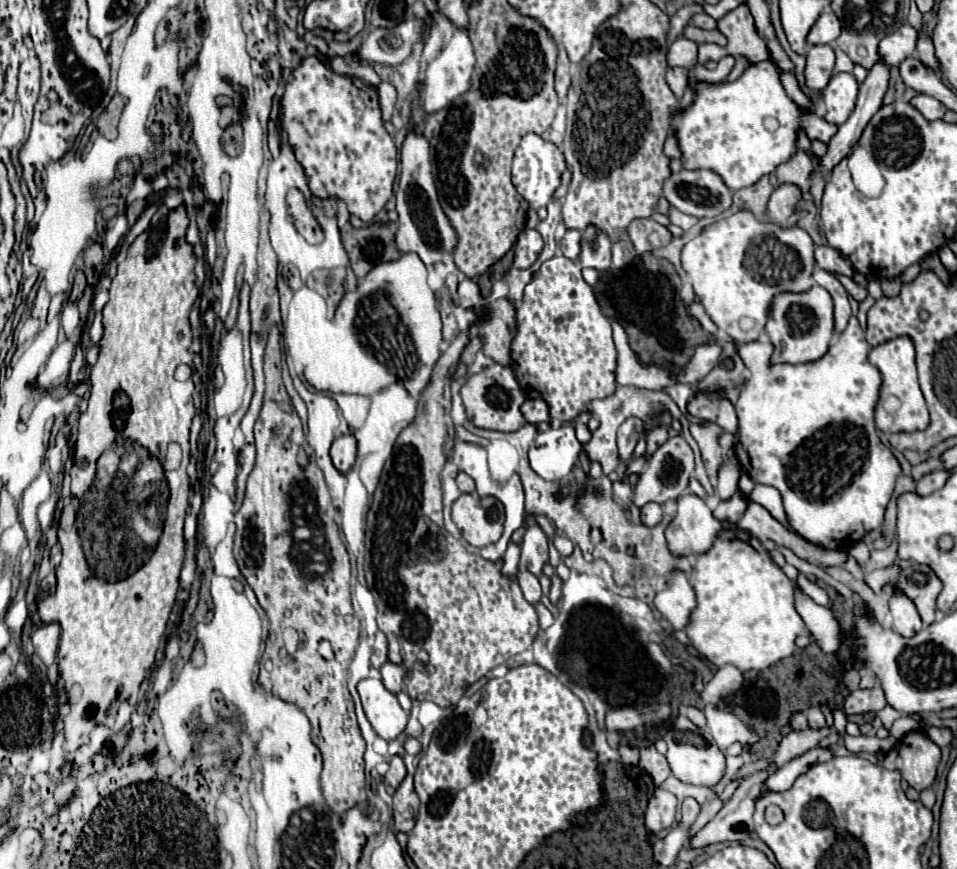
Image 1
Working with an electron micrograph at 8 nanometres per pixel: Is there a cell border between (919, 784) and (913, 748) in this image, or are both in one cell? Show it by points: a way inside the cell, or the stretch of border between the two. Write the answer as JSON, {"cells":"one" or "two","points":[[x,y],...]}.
{"cells":"one","points":[[915,766]]}

